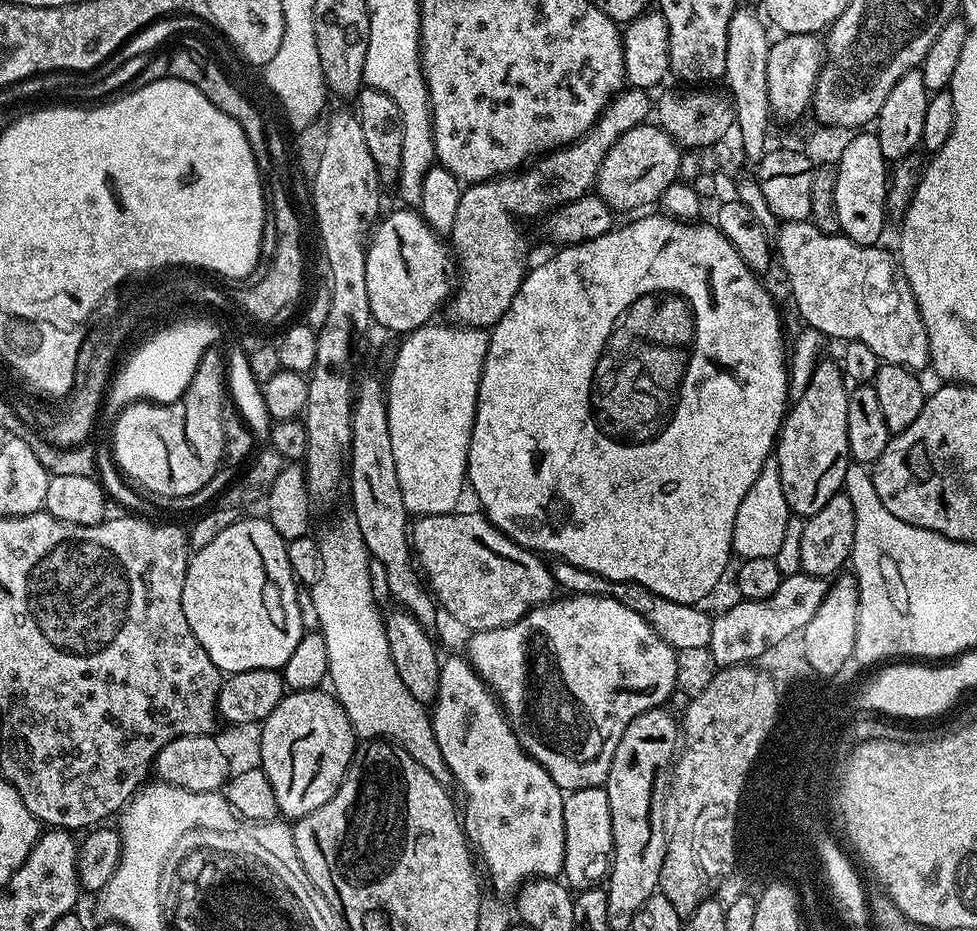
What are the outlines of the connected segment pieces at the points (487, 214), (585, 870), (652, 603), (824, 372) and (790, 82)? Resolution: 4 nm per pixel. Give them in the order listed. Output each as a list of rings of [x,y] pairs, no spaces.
[[[624,90],[621,91],[614,99],[612,99],[606,106],[606,110],[596,119],[596,124],[591,128],[587,134],[585,134],[581,140],[576,141],[574,144],[565,144],[562,148],[554,148],[550,152],[543,153],[539,158],[533,159],[531,163],[527,165],[523,170],[506,176],[499,177],[495,180],[484,180],[481,184],[470,184],[467,185],[461,191],[460,201],[458,202],[458,214],[454,218],[454,226],[450,233],[451,251],[454,253],[454,260],[460,263],[460,280],[461,284],[455,285],[454,291],[451,293],[450,299],[446,304],[446,312],[448,308],[447,319],[451,321],[453,325],[461,328],[487,328],[491,330],[502,318],[502,314],[506,314],[506,310],[510,310],[510,302],[514,302],[514,298],[518,294],[518,290],[522,286],[524,277],[526,275],[526,267],[524,268],[524,259],[528,256],[528,248],[524,245],[524,236],[520,232],[516,232],[516,220],[524,220],[527,216],[540,216],[543,217],[545,214],[551,214],[556,211],[557,208],[563,206],[563,204],[569,204],[575,200],[581,200],[584,196],[589,195],[593,191],[596,175],[598,174],[602,162],[604,161],[604,155],[614,146],[614,142],[618,142],[618,138],[622,138],[622,134],[626,134],[626,130],[630,130],[634,126],[645,123],[649,119],[650,113],[653,111],[653,101],[648,101],[649,93],[644,90]]]
[[[607,787],[579,788],[577,792],[567,793],[564,798],[564,829],[566,850],[562,876],[569,889],[583,890],[603,885],[612,866],[614,842]]]
[[[556,562],[551,565],[551,570],[557,585],[565,593],[577,596],[614,598],[614,602],[622,602],[622,606],[627,606],[635,613],[642,614],[643,617],[646,617],[647,624],[655,630],[658,636],[675,648],[676,651],[705,648],[709,644],[713,619],[711,615],[708,616],[697,605],[678,603],[670,598],[662,598],[662,594],[654,594],[654,590],[650,590],[641,584],[632,584],[621,580],[607,580],[590,570],[575,568],[573,564]]]
[[[821,359],[805,394],[794,400],[780,425],[774,459],[782,474],[782,494],[786,494],[786,506],[793,516],[807,518],[818,514],[843,489],[850,463],[846,438],[849,391],[839,363],[835,359]]]
[[[794,32],[773,39],[766,67],[766,86],[769,87],[771,115],[777,120],[796,120],[809,111],[820,65],[826,55],[821,37],[806,32]]]

